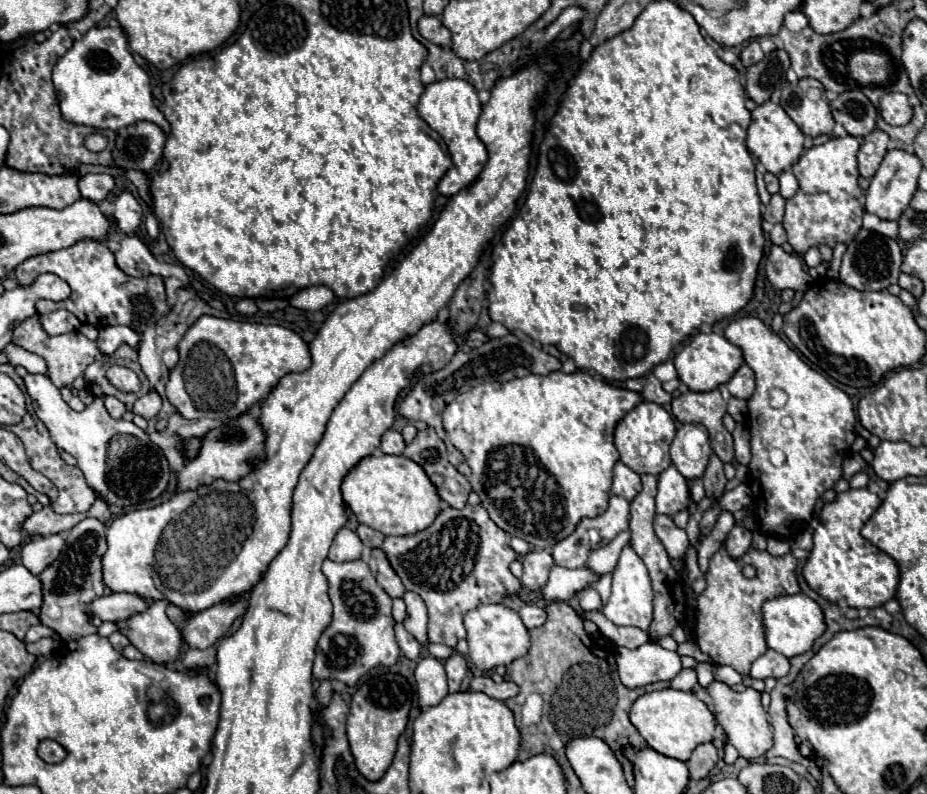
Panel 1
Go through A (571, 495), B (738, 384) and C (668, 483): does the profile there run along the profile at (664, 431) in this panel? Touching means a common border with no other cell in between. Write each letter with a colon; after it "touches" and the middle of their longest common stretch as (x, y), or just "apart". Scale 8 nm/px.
A: touches (616, 426)
B: apart
C: touches (664, 470)

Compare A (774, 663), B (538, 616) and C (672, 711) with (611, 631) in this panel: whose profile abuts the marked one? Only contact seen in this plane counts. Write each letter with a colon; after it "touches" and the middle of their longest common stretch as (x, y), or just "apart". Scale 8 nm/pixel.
A: apart
B: apart
C: apart

